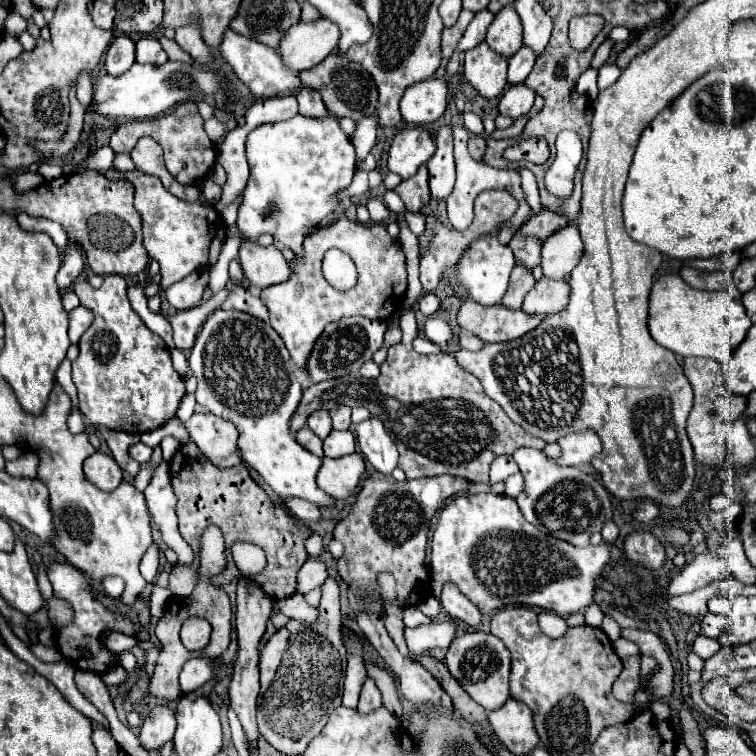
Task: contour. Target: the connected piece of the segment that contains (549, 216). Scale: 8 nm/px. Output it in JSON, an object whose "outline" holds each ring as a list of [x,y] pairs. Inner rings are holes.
{"outline":[[[541,207],[541,211],[531,215],[531,219],[517,231],[517,235],[535,235],[539,241],[543,241],[547,235],[551,235],[559,227],[565,227],[567,221],[569,219],[563,213]]]}

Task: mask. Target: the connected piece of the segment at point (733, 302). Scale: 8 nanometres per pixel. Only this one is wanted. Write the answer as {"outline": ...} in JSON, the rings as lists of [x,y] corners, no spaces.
{"outline":[[[665,273],[661,275],[649,295],[649,333],[651,337],[665,349],[673,351],[681,357],[707,357],[715,359],[719,363],[727,363],[733,355],[733,351],[739,347],[739,343],[745,339],[747,329],[753,323],[745,315],[745,307],[739,299],[733,299],[727,291],[701,291],[689,287],[677,273]]]}

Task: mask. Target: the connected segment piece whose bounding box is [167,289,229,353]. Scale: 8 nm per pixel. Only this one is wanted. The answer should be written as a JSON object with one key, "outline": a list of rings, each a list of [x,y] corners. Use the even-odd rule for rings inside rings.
{"outline":[[[223,289],[199,306],[187,309],[187,311],[177,311],[177,315],[167,317],[175,331],[173,341],[177,343],[177,349],[181,349],[185,353],[193,349],[195,335],[197,335],[195,331],[199,331],[199,327],[202,326],[206,318],[213,311],[219,309],[227,297],[229,297],[229,289]]]}

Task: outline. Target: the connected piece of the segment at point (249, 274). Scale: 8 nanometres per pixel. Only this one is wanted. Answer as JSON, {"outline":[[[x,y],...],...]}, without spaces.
{"outline":[[[245,241],[239,247],[239,261],[249,283],[261,289],[275,283],[283,283],[291,275],[289,263],[275,245],[263,247],[259,243]]]}

